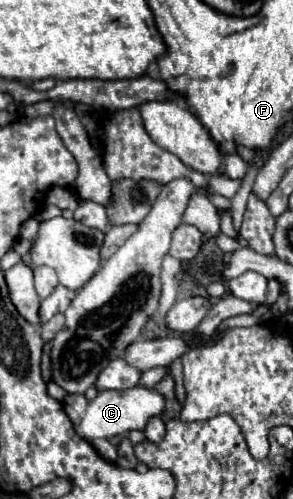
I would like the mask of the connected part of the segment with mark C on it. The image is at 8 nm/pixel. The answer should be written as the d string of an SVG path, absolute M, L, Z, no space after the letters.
M137 385L133 389L125 391L99 391L99 395L89 403L87 413L83 421L75 427L77 435L91 441L99 437L113 437L113 435L123 435L125 431L143 431L147 421L151 417L159 417L165 411L165 397L157 389L147 389L143 385Z

